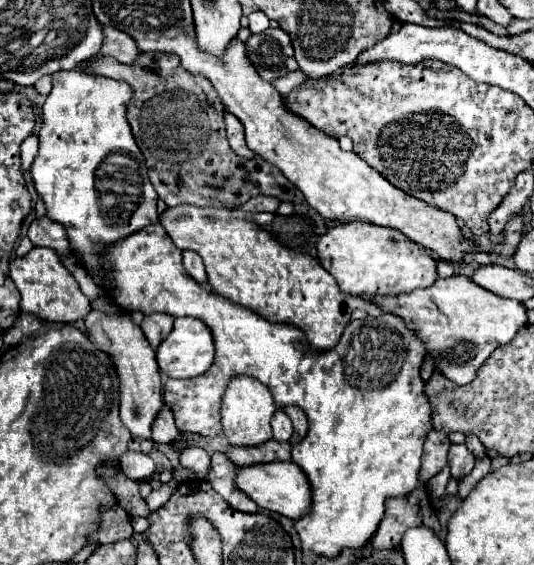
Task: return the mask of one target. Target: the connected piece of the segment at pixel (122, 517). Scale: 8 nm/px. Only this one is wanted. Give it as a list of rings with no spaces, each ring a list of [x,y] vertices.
[[[116,504],[116,506],[104,510],[100,532],[90,536],[88,540],[98,540],[102,544],[108,544],[108,542],[118,542],[118,540],[130,538],[132,534],[134,534],[134,530],[130,524],[130,514]]]

